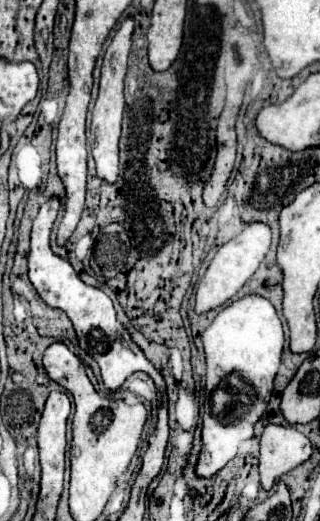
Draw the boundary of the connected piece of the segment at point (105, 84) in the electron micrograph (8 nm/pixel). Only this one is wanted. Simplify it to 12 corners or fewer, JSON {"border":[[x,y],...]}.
{"border":[[133,18],[105,52],[91,118],[97,176],[115,182]]}

